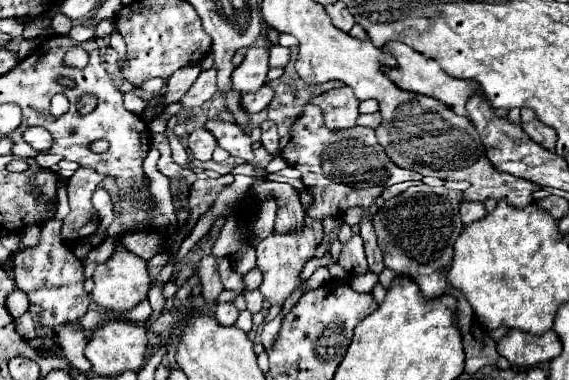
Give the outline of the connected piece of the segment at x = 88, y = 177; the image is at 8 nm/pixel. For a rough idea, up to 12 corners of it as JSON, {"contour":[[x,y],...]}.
{"contour":[[78,168],[68,180],[70,214],[62,240],[92,236],[98,216],[90,202],[104,176]]}

